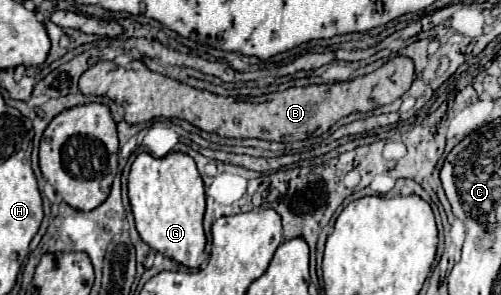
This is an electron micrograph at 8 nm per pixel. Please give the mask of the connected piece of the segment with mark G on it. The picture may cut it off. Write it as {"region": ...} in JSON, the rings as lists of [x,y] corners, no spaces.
{"region":[[[139,153],[129,173],[129,201],[135,215],[135,225],[141,239],[157,253],[197,269],[205,259],[205,189],[195,161],[185,153],[167,153],[165,157],[153,157]]]}

